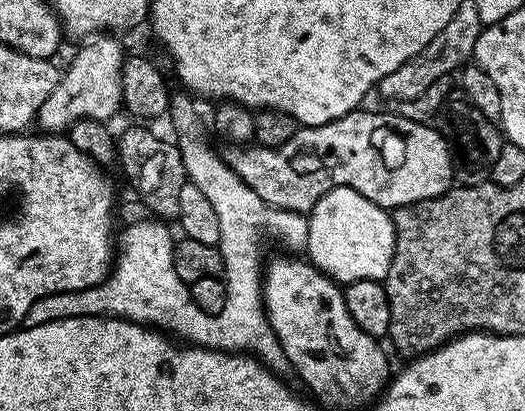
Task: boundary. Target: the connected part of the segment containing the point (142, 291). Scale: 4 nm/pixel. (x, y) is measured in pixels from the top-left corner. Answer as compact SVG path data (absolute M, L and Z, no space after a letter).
M187 92L172 93L169 97L169 118L175 134L175 144L180 148L183 156L183 164L186 179L192 186L197 187L203 196L207 197L218 214L219 242L218 250L223 256L225 273L223 281L227 288L227 304L223 304L223 312L208 314L191 300L191 292L187 283L175 276L175 264L173 263L173 248L175 238L169 235L169 230L162 221L133 222L125 231L120 231L119 245L115 250L115 261L109 271L109 277L102 280L97 286L75 292L63 292L62 294L49 294L41 298L27 312L24 320L25 326L38 326L47 324L51 320L63 320L64 318L126 318L129 322L138 322L141 326L164 332L174 339L191 346L202 346L205 350L221 350L225 354L244 354L252 356L259 362L265 363L270 370L281 372L286 369L285 353L271 328L269 318L265 314L265 300L263 297L263 261L257 255L257 241L261 234L274 238L277 242L290 242L297 248L304 247L307 240L307 228L309 219L304 213L296 210L281 210L277 206L267 204L254 190L247 188L243 180L229 167L224 157L220 156L201 139L191 134L201 134L208 129L212 115L212 107L206 104L204 99L192 96Z

